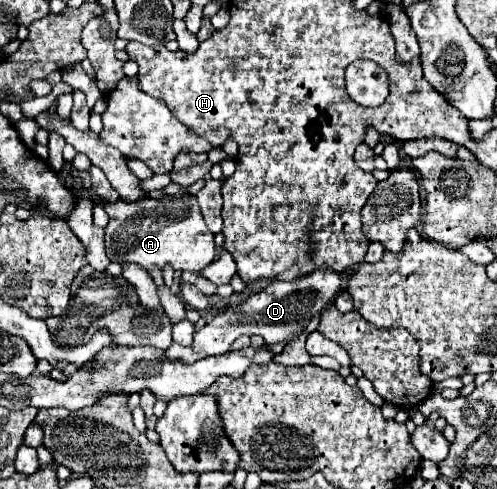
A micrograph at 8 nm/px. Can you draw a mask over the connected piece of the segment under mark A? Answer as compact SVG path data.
M179 190L177 194L165 196L161 200L143 198L137 202L119 200L117 204L103 204L95 194L91 200L101 204L109 214L109 224L105 228L105 248L111 262L135 262L145 270L171 264L175 270L201 272L215 260L213 232L203 220L197 198L185 190Z

